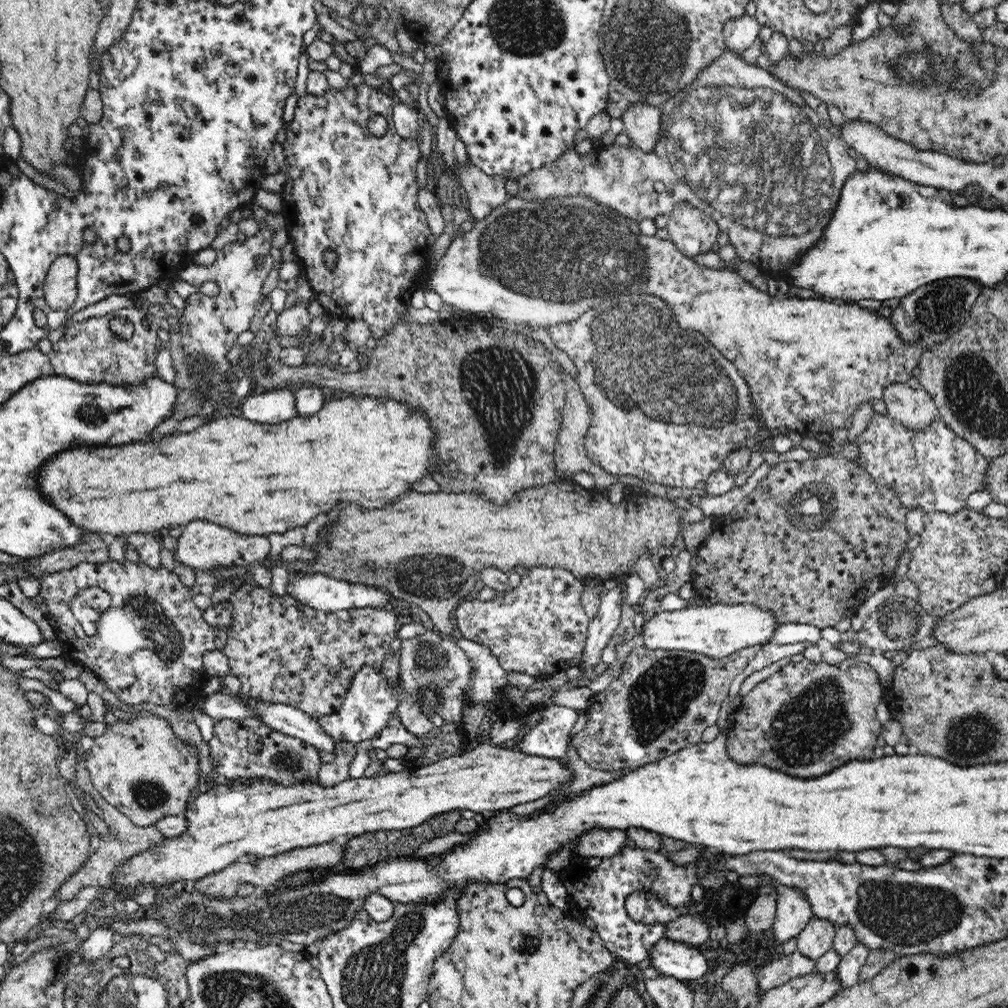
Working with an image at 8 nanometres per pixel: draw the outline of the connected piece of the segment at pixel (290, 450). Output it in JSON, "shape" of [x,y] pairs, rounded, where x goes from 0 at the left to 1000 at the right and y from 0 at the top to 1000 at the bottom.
{"shape":[[[337,391],[322,401],[312,413],[304,415],[294,413],[268,423],[254,421],[241,413],[225,412],[206,418],[190,429],[171,431],[155,438],[135,438],[135,440],[123,440],[123,442],[72,441],[69,446],[60,448],[60,452],[52,452],[52,456],[48,456],[48,460],[40,464],[36,480],[38,480],[38,486],[52,498],[52,502],[60,504],[71,520],[79,523],[83,528],[103,528],[113,532],[152,529],[160,532],[169,525],[169,522],[187,520],[190,516],[206,516],[240,531],[282,530],[294,522],[303,522],[312,514],[321,513],[321,508],[325,508],[337,496],[345,500],[357,500],[361,504],[379,504],[383,500],[389,500],[397,490],[407,486],[407,482],[421,470],[421,460],[425,460],[425,456],[431,454],[429,438],[431,438],[431,424],[427,421],[427,416],[415,408],[409,408],[403,400]]]}

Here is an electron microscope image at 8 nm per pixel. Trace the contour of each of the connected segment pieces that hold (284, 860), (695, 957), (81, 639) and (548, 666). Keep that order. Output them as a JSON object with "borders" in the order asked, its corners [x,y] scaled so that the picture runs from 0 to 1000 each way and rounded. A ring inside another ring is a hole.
{"borders":[[[[343,831],[327,833],[327,835],[305,839],[305,841],[286,843],[285,845],[274,847],[273,849],[254,850],[254,855],[247,855],[244,852],[239,852],[231,856],[218,865],[206,867],[198,873],[193,874],[190,878],[196,885],[201,885],[206,889],[215,889],[216,891],[228,891],[235,887],[235,881],[240,876],[248,876],[254,880],[268,881],[273,879],[282,871],[304,863],[329,863],[337,859],[341,854],[343,847]]],[[[657,931],[648,938],[644,951],[657,966],[680,975],[691,975],[706,964],[706,954],[692,940]]],[[[110,556],[102,561],[79,559],[67,565],[46,570],[40,577],[39,589],[42,592],[40,603],[44,610],[56,616],[57,634],[63,642],[61,651],[87,661],[118,694],[128,699],[128,702],[151,697],[180,704],[179,698],[175,697],[179,685],[189,687],[191,697],[203,690],[201,683],[197,683],[196,675],[199,675],[204,667],[202,650],[213,644],[215,623],[202,615],[201,606],[194,601],[188,586],[174,568],[164,563],[151,564],[143,558],[138,561],[129,557],[118,560]],[[91,582],[104,585],[110,591],[111,601],[100,609],[94,631],[87,632],[79,617],[75,615],[69,600],[79,586]]],[[[532,563],[517,567],[517,578],[514,582],[501,586],[498,593],[489,596],[478,596],[471,592],[458,596],[451,604],[451,619],[454,631],[477,637],[492,651],[496,661],[502,667],[520,667],[524,671],[543,672],[549,667],[562,666],[565,661],[577,657],[577,645],[584,621],[584,613],[575,598],[575,589],[580,578],[556,563]]]]}

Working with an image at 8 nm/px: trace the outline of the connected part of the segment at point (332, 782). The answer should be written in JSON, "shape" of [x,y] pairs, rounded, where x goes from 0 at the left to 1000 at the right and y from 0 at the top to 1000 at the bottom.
{"shape":[[[339,735],[329,758],[322,758],[315,765],[314,777],[320,782],[329,782],[346,773],[345,761],[352,754],[352,739]]]}

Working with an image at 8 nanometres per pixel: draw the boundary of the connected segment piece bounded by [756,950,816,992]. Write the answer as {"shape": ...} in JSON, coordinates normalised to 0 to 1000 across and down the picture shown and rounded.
{"shape":[[[792,942],[778,947],[750,963],[753,984],[772,980],[783,972],[808,965],[808,956],[809,952],[798,949]]]}

